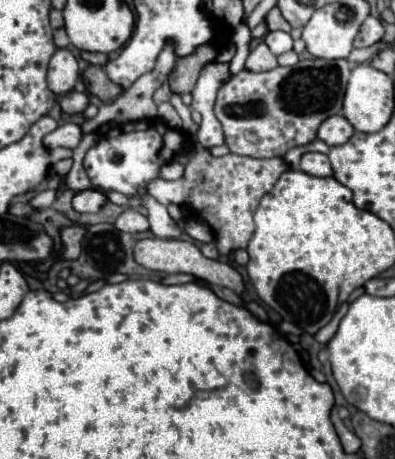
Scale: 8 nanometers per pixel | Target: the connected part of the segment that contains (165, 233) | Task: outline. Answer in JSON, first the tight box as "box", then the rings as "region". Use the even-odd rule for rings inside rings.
{"box":[148,202,182,238],"region":[[[148,202],[148,220],[150,232],[158,238],[178,238],[182,234],[178,224],[168,216],[168,210],[158,202]]]}

